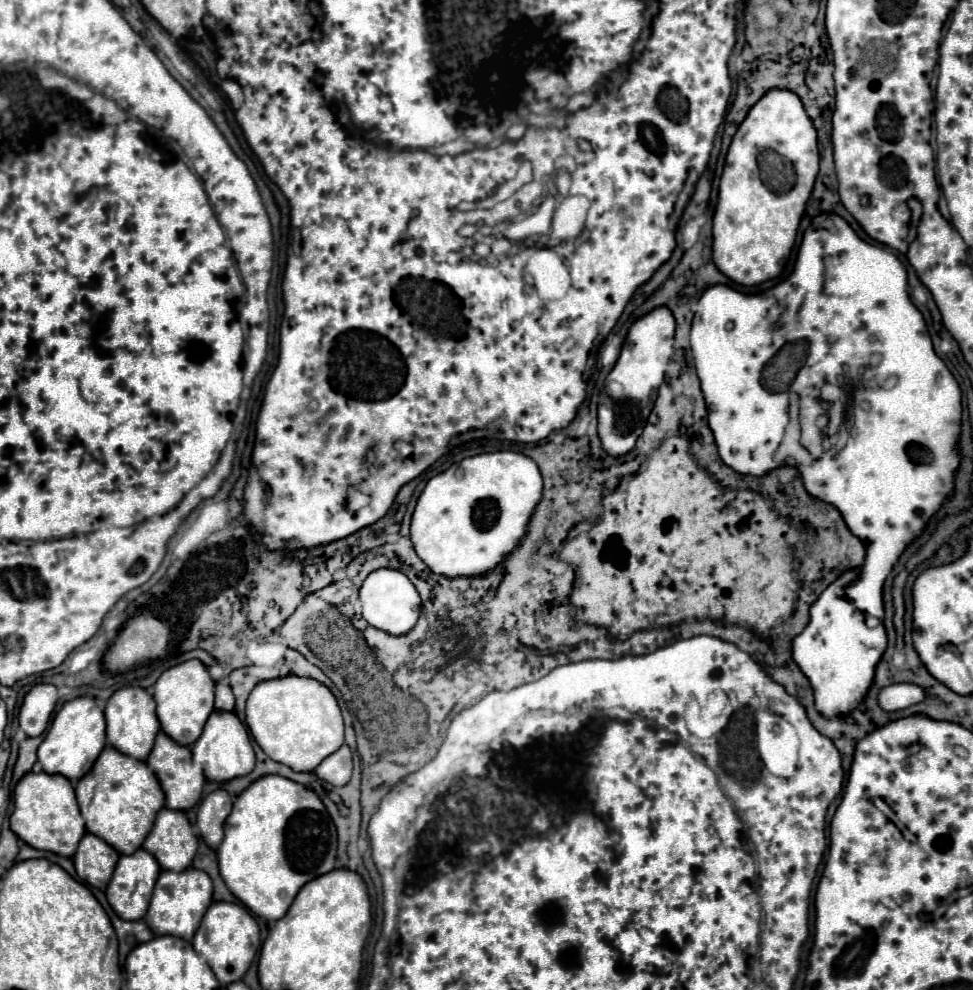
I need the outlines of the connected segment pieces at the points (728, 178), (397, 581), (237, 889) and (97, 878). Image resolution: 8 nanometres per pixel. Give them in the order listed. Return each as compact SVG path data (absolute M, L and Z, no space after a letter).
M769 90L733 136L719 184L713 262L727 278L741 286L755 286L783 272L817 172L817 132L799 96L789 90Z
M381 568L369 574L359 590L359 598L363 604L363 618L373 626L379 628L391 636L403 636L407 634L415 624L421 614L421 598L411 584L411 580L401 574L399 570L389 570Z
M271 774L259 778L235 798L217 858L221 878L233 896L255 916L279 920L307 882L335 868L337 832L313 790Z
M85 834L73 856L77 876L99 890L105 890L117 866L117 850L93 834Z

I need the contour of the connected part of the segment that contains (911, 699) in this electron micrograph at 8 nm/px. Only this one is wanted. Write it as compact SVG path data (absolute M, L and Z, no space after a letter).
M907 682L885 686L879 692L879 704L883 710L889 710L889 712L919 704L923 698L925 698L925 690L921 690L921 686L917 684L907 684Z

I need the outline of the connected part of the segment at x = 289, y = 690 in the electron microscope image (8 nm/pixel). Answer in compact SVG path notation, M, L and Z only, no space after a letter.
M289 674L257 684L247 698L245 722L269 758L297 772L313 772L323 758L343 746L343 716L339 704L329 688L313 678Z

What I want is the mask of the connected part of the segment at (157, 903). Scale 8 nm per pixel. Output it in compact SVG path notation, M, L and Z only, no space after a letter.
M189 868L183 872L163 870L153 890L153 898L151 898L145 922L149 922L149 928L153 930L155 936L177 934L177 938L185 938L189 942L197 932L197 926L201 924L205 910L213 902L211 896L213 896L213 884L203 870L197 870L197 868Z

